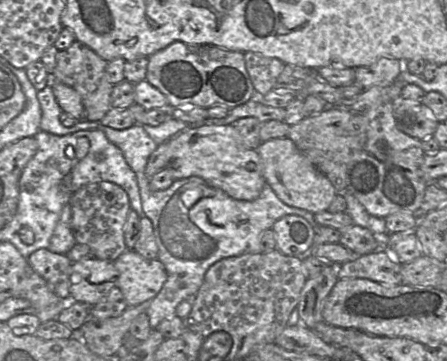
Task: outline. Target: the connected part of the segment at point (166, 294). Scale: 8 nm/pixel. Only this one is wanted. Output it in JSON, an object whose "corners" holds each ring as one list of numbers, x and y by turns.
{"corners":[[47,85,38,91,37,98,41,106,41,131,64,136,80,130,101,129,108,140,122,151,127,164,136,174,142,210,152,222,159,250,158,259,167,272,165,284,148,304,147,314,153,330,163,320,176,316,176,308,182,301,195,297,207,270,213,264,228,257,263,253,261,236,281,217,301,216,311,224,314,234,320,232,321,225,315,221,313,213,288,206,278,198,268,183,265,183,261,194,253,201,233,199,197,176,175,180,168,189,153,191,150,188,150,179,145,174,145,168,150,155,158,145,141,124,117,130,104,126,101,122,89,122,82,119,73,126,65,127,59,120,62,109,56,101,52,85]]}

